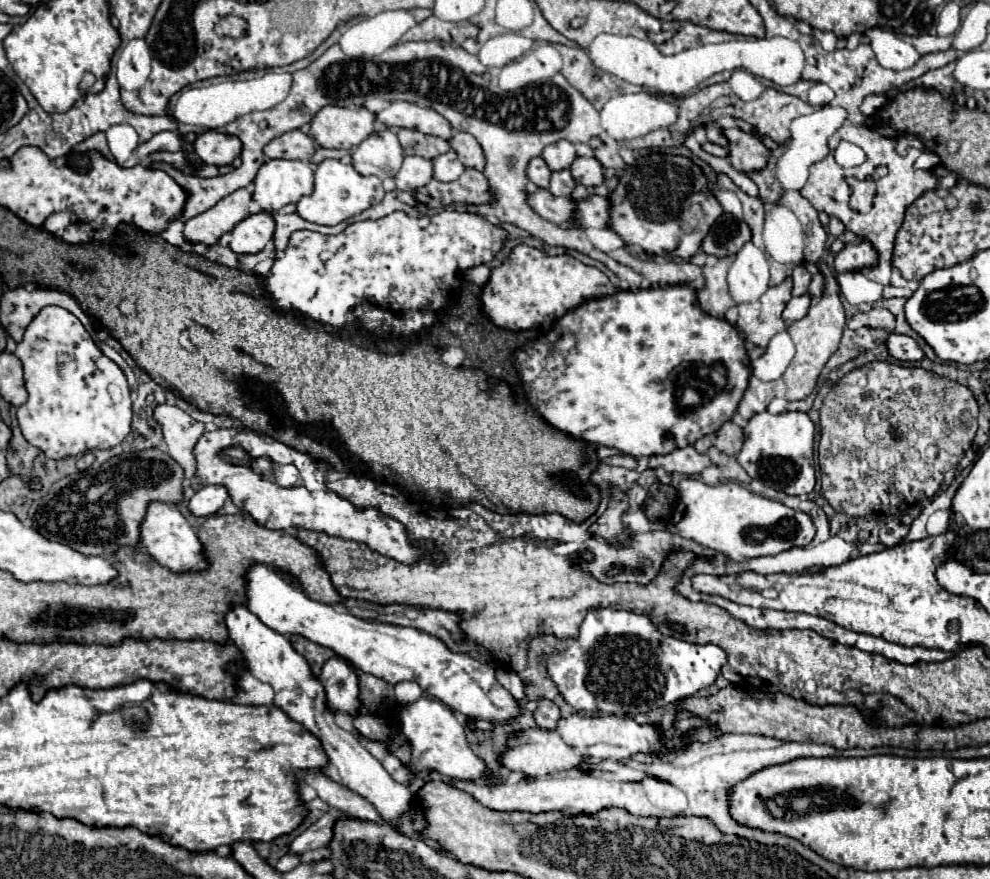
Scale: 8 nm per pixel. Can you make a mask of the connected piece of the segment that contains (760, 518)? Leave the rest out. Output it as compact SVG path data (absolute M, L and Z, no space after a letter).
M684 479L677 492L676 515L679 520L675 521L674 509L669 522L671 532L694 539L712 551L726 553L732 561L778 555L792 547L806 547L816 535L810 515L760 497L734 481L706 485L698 479Z

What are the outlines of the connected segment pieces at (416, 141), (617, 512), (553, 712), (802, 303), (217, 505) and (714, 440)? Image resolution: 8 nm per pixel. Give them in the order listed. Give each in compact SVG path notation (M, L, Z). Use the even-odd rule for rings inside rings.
M400 129L398 139L404 149L404 155L418 155L424 159L436 159L438 155L450 151L450 143L446 139L424 135L420 131Z
M614 491L614 499L610 501L610 507L604 511L604 515L598 519L596 525L590 527L592 535L598 537L606 537L606 541L618 545L626 541L626 533L624 527L620 523L620 517L624 515L624 511L628 509L628 497L622 491Z
M542 697L542 699L538 701L536 711L534 711L534 721L536 721L536 725L542 727L542 729L554 729L556 723L558 723L558 719L560 719L558 707L556 707L550 699Z
M802 295L802 297L792 297L790 303L786 305L782 317L784 321L798 321L802 317L806 317L806 311L810 309L810 295Z
M220 485L200 487L194 493L194 497L188 501L188 509L194 517L210 517L222 509L226 499L228 499L228 491Z
M732 421L724 423L716 433L710 435L710 443L726 455L738 455L738 451L742 449L742 441L742 429Z

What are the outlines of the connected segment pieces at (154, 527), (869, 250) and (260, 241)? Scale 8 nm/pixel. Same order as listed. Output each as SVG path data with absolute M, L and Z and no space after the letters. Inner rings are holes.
M162 501L148 503L144 521L140 523L140 543L160 565L168 567L170 571L202 571L202 569L206 569L202 543L174 503L162 503Z
M860 241L856 245L846 243L844 249L834 259L834 269L842 271L862 271L866 267L878 265L878 251L870 241Z
M260 211L256 215L242 219L232 229L230 249L242 255L256 255L266 247L272 235L274 235L274 219L270 213Z

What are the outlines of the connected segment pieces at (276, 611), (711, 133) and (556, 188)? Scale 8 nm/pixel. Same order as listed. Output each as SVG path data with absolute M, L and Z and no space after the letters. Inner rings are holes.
M252 563L246 569L246 607L264 623L268 625L272 631L280 633L280 635L302 635L312 643L318 643L322 647L332 649L334 653L338 653L340 657L352 661L358 669L362 669L364 673L372 673L392 685L412 679L418 681L420 687L436 697L438 701L446 703L450 709L470 717L470 719L486 719L486 721L494 721L494 723L504 723L512 717L516 717L520 713L518 701L496 681L494 677L494 667L490 667L488 663L480 663L476 659L472 659L470 655L464 653L452 653L440 639L422 633L418 629L412 627L400 627L400 625L388 625L388 623L380 623L380 621L366 621L360 617L350 615L350 611L346 611L344 607L334 607L334 605L326 605L326 603L318 603L314 599L310 599L308 595L304 595L300 589L292 587L288 581L284 581L272 567L264 565L264 563Z
M704 125L704 129L706 129L706 137L708 137L708 141L712 141L712 143L716 143L716 145L722 145L722 147L726 147L726 137L716 129L716 125Z
M562 169L562 171L552 171L550 175L550 187L548 191L556 197L570 197L572 189L574 189L576 181L572 183L572 175L568 169Z

